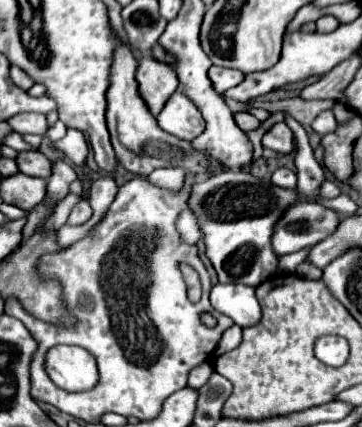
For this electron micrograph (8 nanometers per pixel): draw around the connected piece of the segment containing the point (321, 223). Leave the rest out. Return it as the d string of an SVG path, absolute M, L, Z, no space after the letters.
M297 201L287 209L285 215L279 217L273 229L273 251L275 255L283 257L307 245L317 245L337 229L339 221L341 219L331 209L325 209L317 203Z

